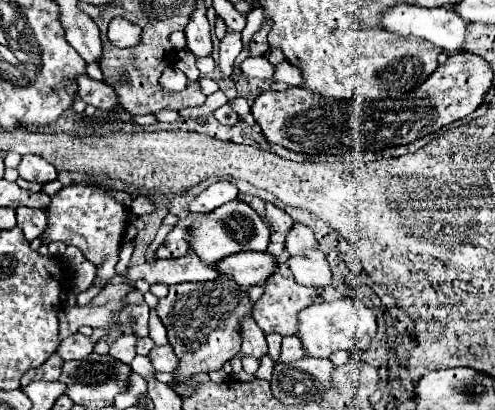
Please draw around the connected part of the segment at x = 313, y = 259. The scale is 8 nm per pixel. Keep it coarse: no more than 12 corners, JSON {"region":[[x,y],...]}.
{"region":[[319,250],[287,258],[299,284],[331,286],[331,268]]}

